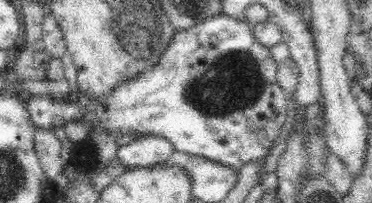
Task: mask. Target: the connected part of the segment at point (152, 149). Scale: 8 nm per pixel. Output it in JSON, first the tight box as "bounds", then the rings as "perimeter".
{"bounds":[116,135,175,167],"perimeter":[[[146,135],[127,145],[120,146],[116,160],[125,166],[150,167],[165,163],[175,150],[169,139],[157,135]]]}

